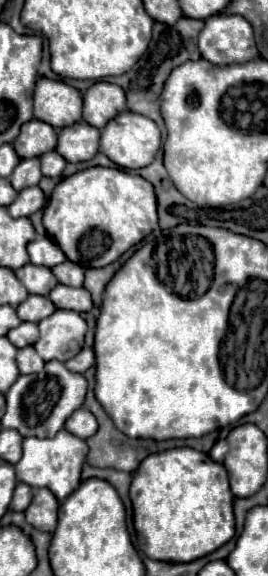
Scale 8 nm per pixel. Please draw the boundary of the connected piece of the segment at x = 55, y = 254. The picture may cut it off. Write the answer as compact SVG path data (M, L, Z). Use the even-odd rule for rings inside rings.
M38 237L36 241L28 243L28 255L34 265L44 265L44 267L54 267L66 261L66 255L62 255L58 245L52 243L48 237Z

